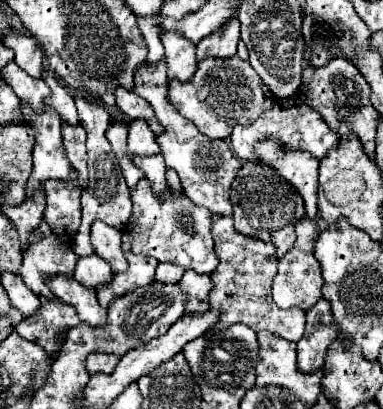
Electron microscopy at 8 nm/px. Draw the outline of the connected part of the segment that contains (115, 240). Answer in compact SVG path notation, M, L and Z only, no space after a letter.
M95 221L93 229L91 229L91 243L97 255L101 255L103 259L109 261L109 265L113 267L113 273L117 271L125 271L127 261L125 255L121 251L121 231L103 223L103 221Z

